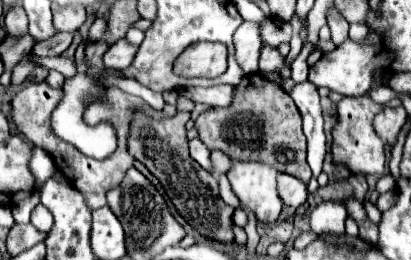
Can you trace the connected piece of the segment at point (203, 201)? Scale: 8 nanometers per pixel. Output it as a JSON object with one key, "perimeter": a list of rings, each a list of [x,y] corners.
{"perimeter":[[[180,112],[174,118],[164,118],[164,122],[154,122],[148,116],[138,114],[132,122],[130,152],[160,180],[162,188],[166,190],[168,198],[176,206],[178,214],[192,228],[196,228],[202,236],[210,240],[234,242],[234,230],[232,230],[234,208],[220,198],[218,180],[190,158],[188,138],[186,138],[188,120],[190,120],[188,112]]]}

